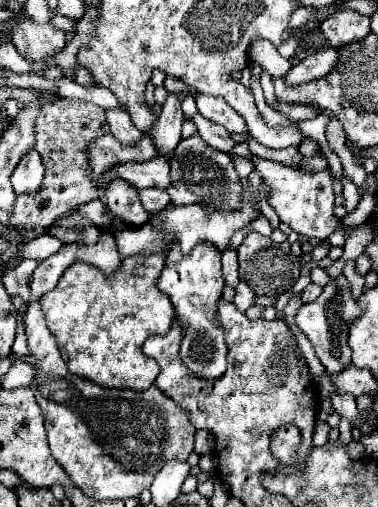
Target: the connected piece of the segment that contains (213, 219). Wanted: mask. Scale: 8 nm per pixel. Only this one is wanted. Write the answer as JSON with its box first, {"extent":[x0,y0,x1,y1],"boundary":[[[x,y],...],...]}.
{"extent":[106,182,268,260],"boundary":[[[248,182],[244,186],[244,190],[242,190],[242,200],[240,200],[242,206],[240,206],[240,210],[212,210],[212,212],[208,212],[208,208],[204,204],[188,204],[188,206],[170,204],[166,210],[154,214],[150,218],[150,222],[146,222],[140,228],[122,224],[122,220],[112,216],[110,212],[106,212],[106,216],[112,220],[112,230],[110,232],[112,232],[114,240],[116,240],[116,246],[118,246],[118,252],[120,252],[122,260],[130,258],[130,256],[136,256],[136,254],[144,256],[144,254],[166,252],[174,244],[180,246],[184,256],[188,256],[190,250],[194,250],[194,246],[202,244],[202,242],[208,242],[214,248],[218,248],[220,252],[224,252],[224,250],[228,250],[232,236],[238,230],[244,230],[252,220],[256,220],[264,194],[268,196],[268,184],[266,182],[262,182],[258,186]]]}

